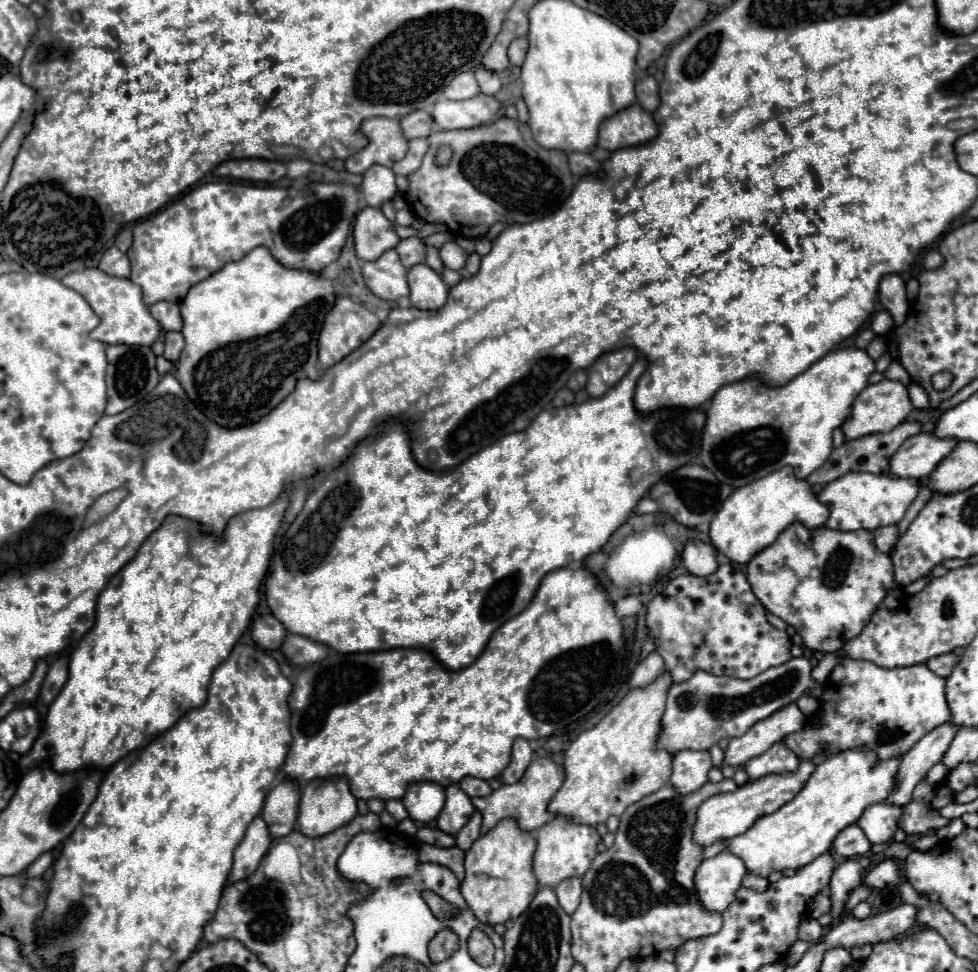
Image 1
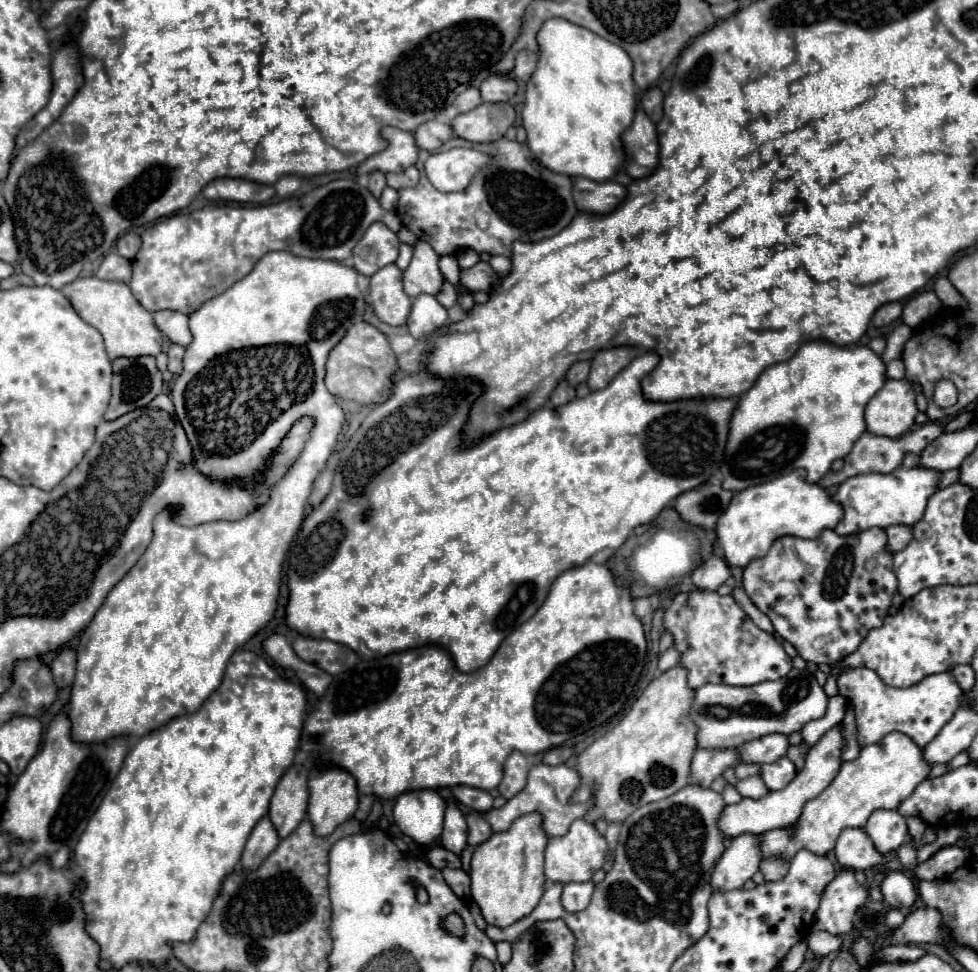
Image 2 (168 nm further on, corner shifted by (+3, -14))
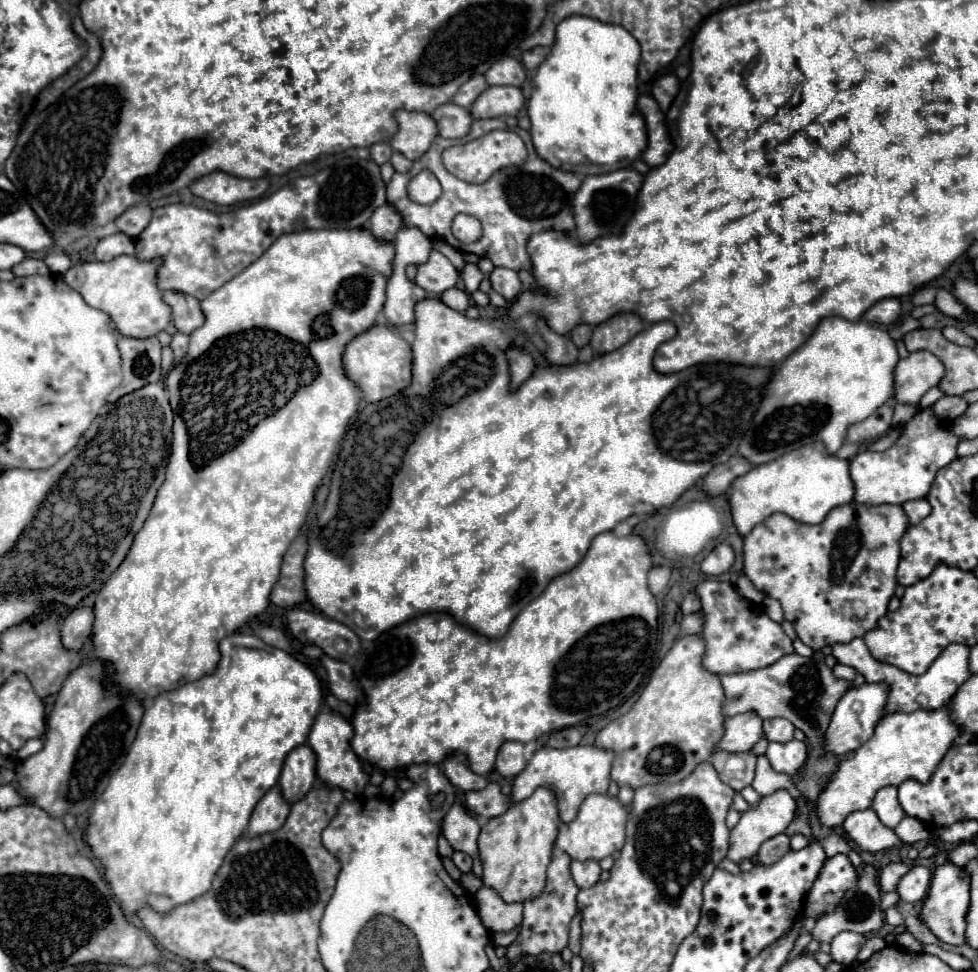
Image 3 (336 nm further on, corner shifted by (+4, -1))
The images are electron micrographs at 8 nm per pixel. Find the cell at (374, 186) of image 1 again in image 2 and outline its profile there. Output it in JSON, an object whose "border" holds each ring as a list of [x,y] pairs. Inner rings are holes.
{"border":[[[378,170],[372,172],[372,174],[370,174],[370,184],[368,184],[368,188],[372,190],[372,194],[374,194],[376,198],[382,194],[384,186],[386,186],[386,178],[384,178],[384,174],[378,172]]]}

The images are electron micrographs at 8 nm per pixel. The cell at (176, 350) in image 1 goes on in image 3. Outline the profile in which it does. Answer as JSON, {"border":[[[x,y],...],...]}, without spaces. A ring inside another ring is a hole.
{"border":[[[175,333],[175,335],[173,335],[171,349],[173,349],[177,361],[187,353],[187,345],[189,345],[189,335],[185,335],[185,333]]]}

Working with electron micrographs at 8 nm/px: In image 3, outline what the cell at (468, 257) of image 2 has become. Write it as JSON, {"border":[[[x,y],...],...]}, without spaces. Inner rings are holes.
{"border":[[[465,263],[463,271],[461,271],[461,279],[463,279],[467,291],[473,293],[473,291],[477,291],[477,287],[479,287],[479,283],[481,283],[483,273],[481,273],[481,269],[479,269],[475,263]]]}

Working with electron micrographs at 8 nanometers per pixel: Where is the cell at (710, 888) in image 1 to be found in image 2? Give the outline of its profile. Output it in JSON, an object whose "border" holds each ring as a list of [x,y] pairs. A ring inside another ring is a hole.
{"border":[[[742,834],[740,838],[734,838],[730,848],[726,848],[726,852],[722,854],[712,872],[712,888],[714,890],[742,888],[742,884],[758,872],[760,860],[762,850],[758,834]]]}

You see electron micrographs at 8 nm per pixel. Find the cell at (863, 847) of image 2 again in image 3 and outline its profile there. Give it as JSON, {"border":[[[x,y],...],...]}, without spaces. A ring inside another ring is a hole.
{"border":[[[865,809],[865,811],[855,811],[851,813],[845,823],[843,823],[843,831],[847,833],[847,837],[863,851],[883,851],[895,845],[901,845],[901,841],[895,837],[895,833],[891,829],[887,829],[879,817],[875,817],[873,809]]]}

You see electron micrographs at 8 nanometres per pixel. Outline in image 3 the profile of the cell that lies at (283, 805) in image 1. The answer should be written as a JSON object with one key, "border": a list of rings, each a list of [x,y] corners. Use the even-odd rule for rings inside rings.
{"border":[[[307,745],[295,747],[283,765],[281,777],[279,777],[279,787],[281,795],[285,801],[291,805],[295,801],[301,801],[309,789],[313,787],[317,775],[315,775],[315,753]]]}

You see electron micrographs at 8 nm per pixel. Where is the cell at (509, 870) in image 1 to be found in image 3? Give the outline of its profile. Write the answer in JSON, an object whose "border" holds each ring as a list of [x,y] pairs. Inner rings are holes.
{"border":[[[543,787],[535,789],[529,799],[511,805],[503,815],[487,821],[479,835],[483,885],[495,889],[505,903],[525,903],[537,899],[545,889],[545,873],[551,861],[557,825],[559,815],[555,795]]]}

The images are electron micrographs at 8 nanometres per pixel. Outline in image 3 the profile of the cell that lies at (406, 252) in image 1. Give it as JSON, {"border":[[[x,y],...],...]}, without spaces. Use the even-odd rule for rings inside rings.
{"border":[[[435,249],[431,251],[425,263],[417,265],[415,283],[423,287],[427,293],[441,295],[445,289],[455,287],[457,279],[459,279],[459,271],[449,263],[449,259],[443,253]]]}

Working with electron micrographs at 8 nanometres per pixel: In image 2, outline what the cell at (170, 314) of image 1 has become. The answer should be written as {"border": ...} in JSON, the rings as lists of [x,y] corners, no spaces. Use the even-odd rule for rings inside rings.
{"border":[[[158,310],[158,312],[154,312],[154,320],[156,320],[156,326],[160,328],[160,332],[166,338],[170,338],[174,344],[188,346],[192,342],[186,314],[174,312],[174,310]]]}

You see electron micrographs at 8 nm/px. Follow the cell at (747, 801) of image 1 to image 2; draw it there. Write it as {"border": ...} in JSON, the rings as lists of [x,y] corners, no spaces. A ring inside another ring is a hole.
{"border":[[[842,724],[830,728],[812,748],[810,752],[806,754],[806,764],[804,768],[796,774],[796,778],[784,788],[784,790],[778,790],[778,792],[768,792],[764,798],[760,800],[752,800],[752,798],[744,798],[740,804],[734,804],[734,806],[726,806],[726,810],[722,812],[720,820],[718,820],[718,826],[720,830],[730,836],[730,838],[736,838],[740,834],[746,834],[746,832],[752,832],[752,834],[764,834],[768,830],[774,830],[774,828],[786,828],[786,826],[792,826],[798,818],[800,818],[800,810],[804,808],[804,804],[818,796],[830,782],[832,778],[838,774],[840,766],[842,766],[842,750],[846,746],[846,740],[844,740],[844,734],[842,734]]]}

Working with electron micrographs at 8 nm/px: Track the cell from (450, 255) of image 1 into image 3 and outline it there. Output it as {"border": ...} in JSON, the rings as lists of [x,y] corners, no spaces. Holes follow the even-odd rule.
{"border":[[[495,267],[489,273],[489,281],[491,287],[501,293],[507,301],[513,301],[517,297],[517,293],[521,291],[521,281],[517,277],[517,273],[513,269],[505,269],[505,267]]]}

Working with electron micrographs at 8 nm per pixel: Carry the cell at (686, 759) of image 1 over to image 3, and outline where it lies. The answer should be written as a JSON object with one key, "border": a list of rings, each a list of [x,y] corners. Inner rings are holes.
{"border":[[[755,713],[729,717],[723,725],[723,737],[715,745],[715,751],[729,751],[729,753],[749,751],[763,737],[761,723],[763,721],[759,721]]]}

